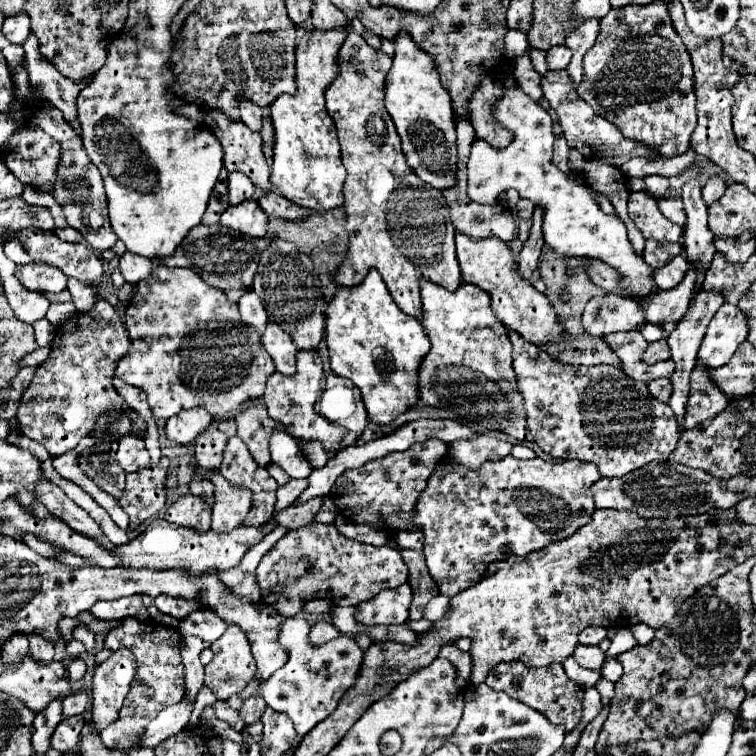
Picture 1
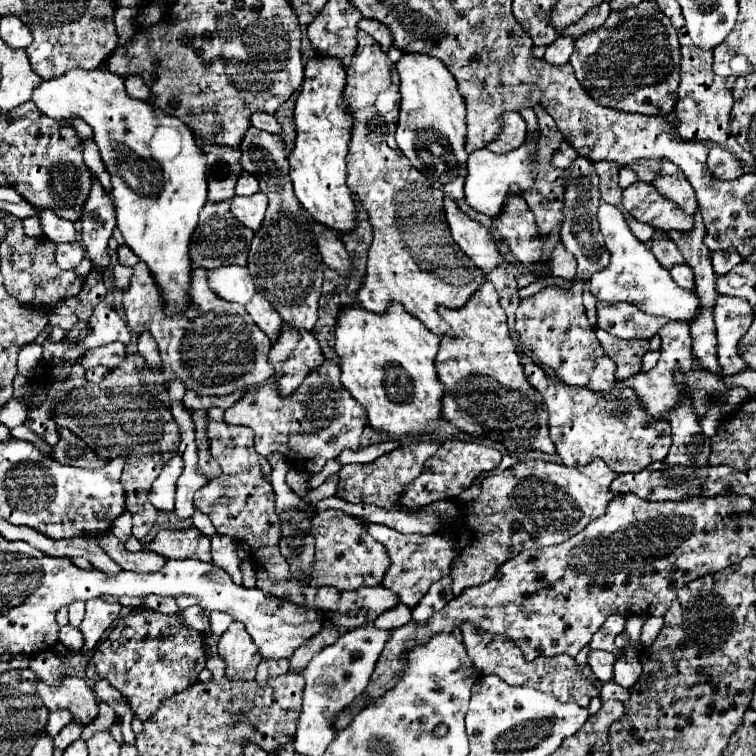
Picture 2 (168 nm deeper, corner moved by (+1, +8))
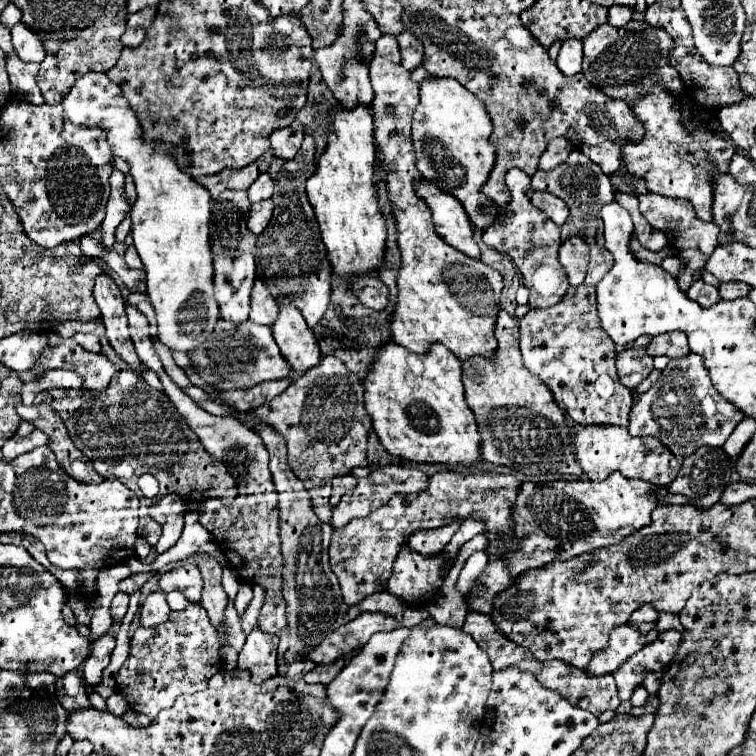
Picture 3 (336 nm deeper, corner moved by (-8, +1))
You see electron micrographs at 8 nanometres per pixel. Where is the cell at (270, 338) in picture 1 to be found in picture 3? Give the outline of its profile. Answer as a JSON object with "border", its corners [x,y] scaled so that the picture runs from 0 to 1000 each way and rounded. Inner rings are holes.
{"border":[[[340,370],[332,384],[332,423],[337,429],[356,431],[366,421],[366,407],[369,405],[361,397],[361,392],[356,389],[356,384],[351,381],[351,376],[345,376],[345,370]]]}

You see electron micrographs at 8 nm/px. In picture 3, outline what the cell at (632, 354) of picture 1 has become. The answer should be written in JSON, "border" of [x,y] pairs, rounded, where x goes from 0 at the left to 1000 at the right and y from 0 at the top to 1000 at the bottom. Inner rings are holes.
{"border":[[[835,460],[827,466],[819,466],[813,474],[816,497],[824,511],[832,516],[843,513],[864,489],[864,474],[853,466],[853,460]]]}

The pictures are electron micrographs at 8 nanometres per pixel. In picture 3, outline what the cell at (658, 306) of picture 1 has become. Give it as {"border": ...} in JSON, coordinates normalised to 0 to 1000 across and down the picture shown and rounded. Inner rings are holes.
{"border":[[[914,466],[909,474],[888,476],[874,500],[853,521],[840,526],[832,553],[832,574],[864,577],[896,606],[906,606],[927,590],[954,593],[980,556],[980,545],[962,529],[954,529],[954,521],[943,513],[927,471]]]}

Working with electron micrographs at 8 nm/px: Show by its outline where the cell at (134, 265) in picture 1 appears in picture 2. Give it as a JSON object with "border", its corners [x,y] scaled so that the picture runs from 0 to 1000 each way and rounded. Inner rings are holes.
{"border":[[[159,324],[159,327],[156,327],[156,345],[159,345],[161,351],[167,351],[167,353],[177,353],[185,343],[180,340],[180,335],[177,335],[169,324]]]}

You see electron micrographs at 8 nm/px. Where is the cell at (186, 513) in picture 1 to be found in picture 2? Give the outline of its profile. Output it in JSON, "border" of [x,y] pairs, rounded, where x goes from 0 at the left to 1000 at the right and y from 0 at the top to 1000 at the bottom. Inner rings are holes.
{"border":[[[257,694],[249,700],[228,702],[222,697],[212,697],[206,713],[201,716],[201,729],[214,737],[249,739],[259,737],[265,742],[278,742],[278,710],[265,705]]]}

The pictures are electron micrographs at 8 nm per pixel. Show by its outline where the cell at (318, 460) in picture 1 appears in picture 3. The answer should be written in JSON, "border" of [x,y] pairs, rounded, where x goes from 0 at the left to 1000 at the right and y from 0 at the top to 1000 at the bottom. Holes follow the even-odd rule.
{"border":[[[443,471],[425,474],[425,487],[411,497],[411,489],[396,497],[372,524],[335,542],[329,556],[351,556],[372,571],[382,587],[382,619],[403,640],[403,648],[427,646],[443,630],[456,630],[472,616],[485,616],[485,571],[491,553],[480,532],[480,511],[454,479]]]}

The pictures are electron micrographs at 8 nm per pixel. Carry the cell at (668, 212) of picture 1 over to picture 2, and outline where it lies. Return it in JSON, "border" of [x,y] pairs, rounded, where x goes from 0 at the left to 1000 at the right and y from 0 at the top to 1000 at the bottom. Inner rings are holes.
{"border":[[[886,213],[876,216],[876,226],[865,237],[865,247],[870,250],[873,258],[889,263],[905,282],[910,284],[918,282],[923,269],[921,269],[921,258],[915,255],[915,245],[905,234],[905,229],[899,229],[899,224],[894,224],[894,218],[889,218]]]}

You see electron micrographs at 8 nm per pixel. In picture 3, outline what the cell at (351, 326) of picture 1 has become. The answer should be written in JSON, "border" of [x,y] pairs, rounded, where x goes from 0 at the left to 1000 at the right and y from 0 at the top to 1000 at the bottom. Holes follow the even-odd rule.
{"border":[[[515,452],[499,466],[493,489],[485,495],[480,511],[493,569],[517,603],[554,614],[575,611],[597,616],[623,616],[639,608],[631,558],[615,532],[610,476],[589,458],[573,455],[565,471],[552,471]]]}

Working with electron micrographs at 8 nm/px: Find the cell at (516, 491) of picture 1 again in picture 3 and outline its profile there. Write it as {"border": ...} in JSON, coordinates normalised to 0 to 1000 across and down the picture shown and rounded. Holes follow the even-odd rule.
{"border":[[[811,624],[806,635],[782,638],[729,638],[729,640],[692,640],[684,667],[679,669],[681,709],[665,712],[671,720],[684,714],[689,725],[668,735],[679,762],[702,751],[716,751],[734,741],[755,741],[790,725],[819,720],[840,701],[861,693],[861,677],[869,672],[869,643],[853,635],[832,635]]]}

